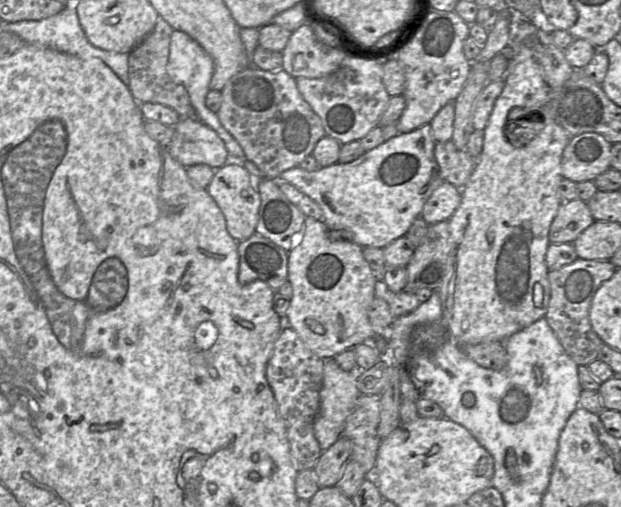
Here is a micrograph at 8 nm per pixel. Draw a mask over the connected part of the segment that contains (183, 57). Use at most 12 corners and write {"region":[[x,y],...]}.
{"region":[[173,30],[166,71],[187,90],[196,118],[244,166],[243,149],[205,105],[212,57],[188,34]]}

